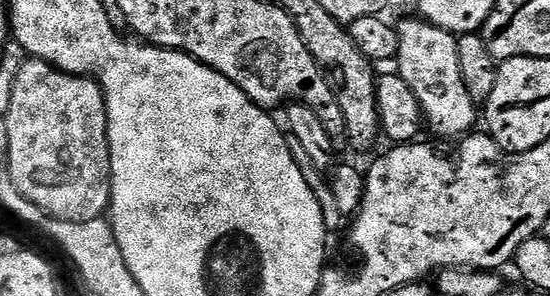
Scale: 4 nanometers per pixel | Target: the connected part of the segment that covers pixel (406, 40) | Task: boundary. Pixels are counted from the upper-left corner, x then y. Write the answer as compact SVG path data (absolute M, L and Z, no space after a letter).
M417 17L406 19L402 24L399 22L396 30L396 71L404 81L408 81L412 93L416 95L416 101L420 101L425 126L429 130L431 127L438 135L465 136L473 128L470 126L474 123L476 104L472 97L468 97L468 89L464 89L464 81L460 77L460 57L456 57L457 38Z

